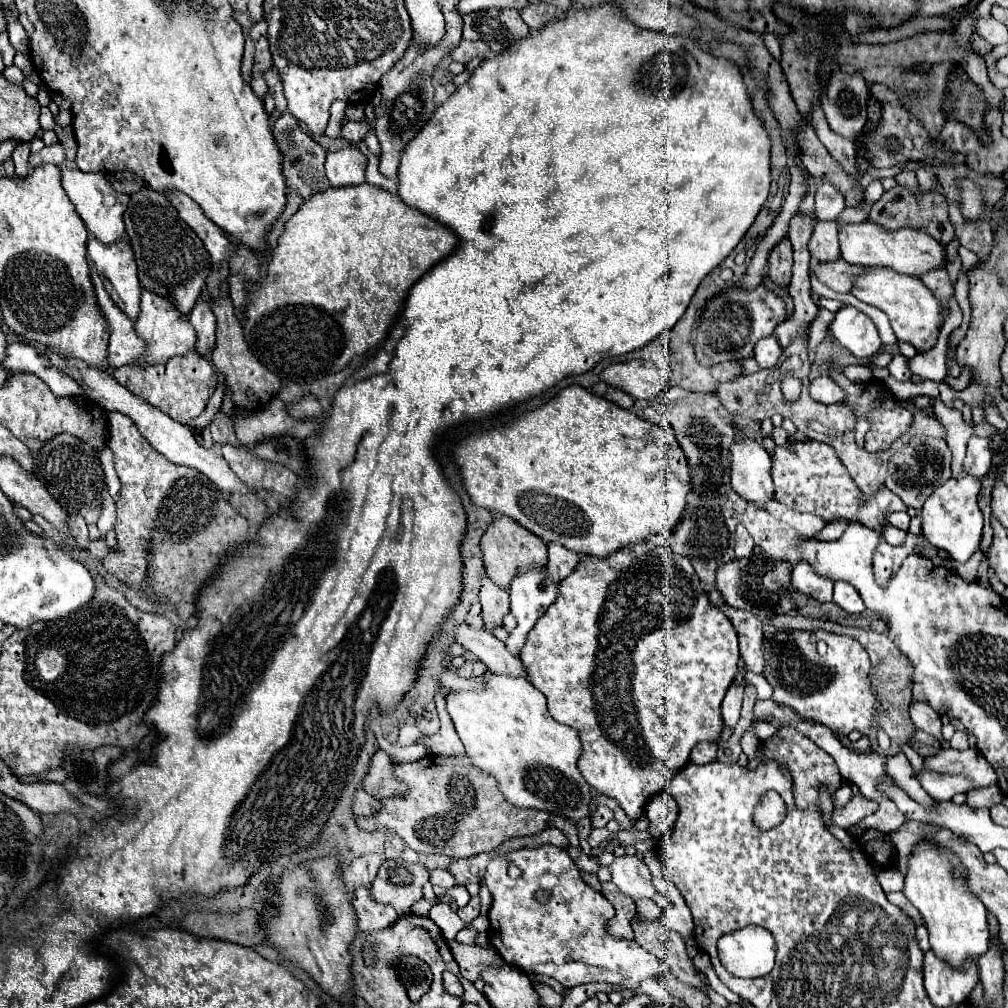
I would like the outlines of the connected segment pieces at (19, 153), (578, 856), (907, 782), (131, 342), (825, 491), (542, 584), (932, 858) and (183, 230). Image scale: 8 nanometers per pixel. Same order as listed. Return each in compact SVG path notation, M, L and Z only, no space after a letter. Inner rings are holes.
M20 143L12 153L12 161L16 165L16 177L28 175L28 157L30 157L30 143Z
M568 847L568 855L572 857L572 861L576 863L576 867L580 871L588 871L592 875L596 875L596 871L600 869L600 861L598 857L592 857L592 855L584 855L580 849L576 847Z
M898 753L894 757L888 757L886 761L886 771L890 773L890 777L894 781L898 781L898 785L912 797L918 799L918 803L926 803L926 807L934 807L934 799L920 787L920 783L916 781L912 767L906 759L904 753Z
M90 263L90 277L96 289L96 297L98 297L98 305L108 321L108 329L110 329L110 345L108 345L108 367L116 369L122 367L126 363L134 363L136 359L140 359L146 351L146 341L140 339L134 331L134 323L114 305L114 301L110 299L108 291L104 289L104 283L96 271L96 267Z
M796 441L792 445L780 445L776 447L776 459L772 463L772 479L774 479L774 497L794 507L802 513L818 515L820 519L826 519L826 523L832 521L856 521L866 525L868 529L874 529L878 533L884 533L888 525L886 513L894 511L906 511L908 507L886 487L878 489L870 499L864 497L856 481L848 475L846 465L840 461L838 453L832 445L822 441Z
M530 569L522 575L516 575L510 583L510 611L516 617L518 625L509 634L506 649L512 655L520 655L528 631L534 627L538 617L556 601L558 583L554 583L544 569Z
M920 841L908 861L904 895L920 911L930 933L930 947L934 955L952 969L962 969L966 961L976 963L976 959L990 949L990 931L986 907L966 889L960 877L956 879L956 867L960 867L960 863L950 851L944 851L930 841Z
M142 189L130 195L124 223L138 263L140 283L148 291L174 301L184 315L190 315L194 303L204 289L206 277L212 271L212 261L208 251L204 249L204 243L178 217L176 207L170 205L170 201L162 193L156 193L152 189Z

